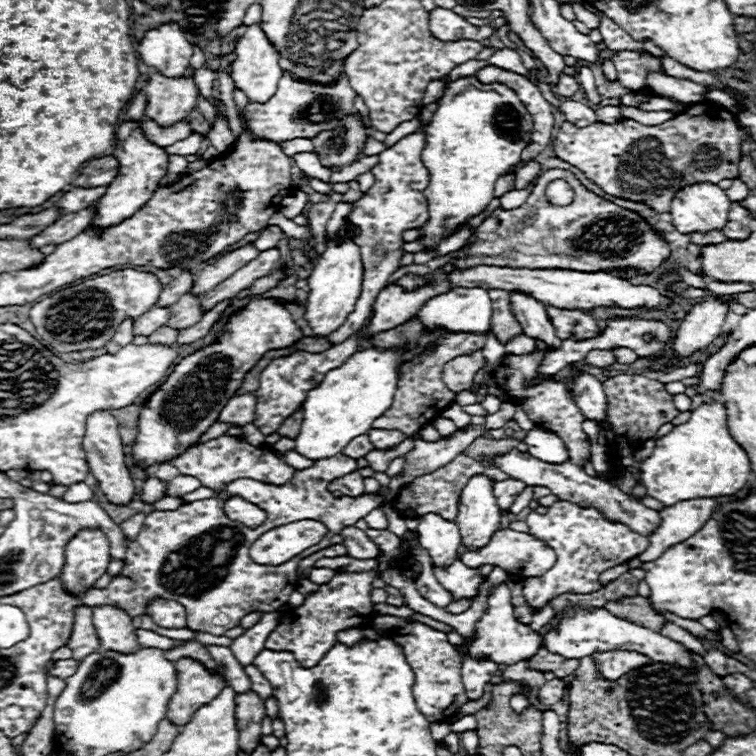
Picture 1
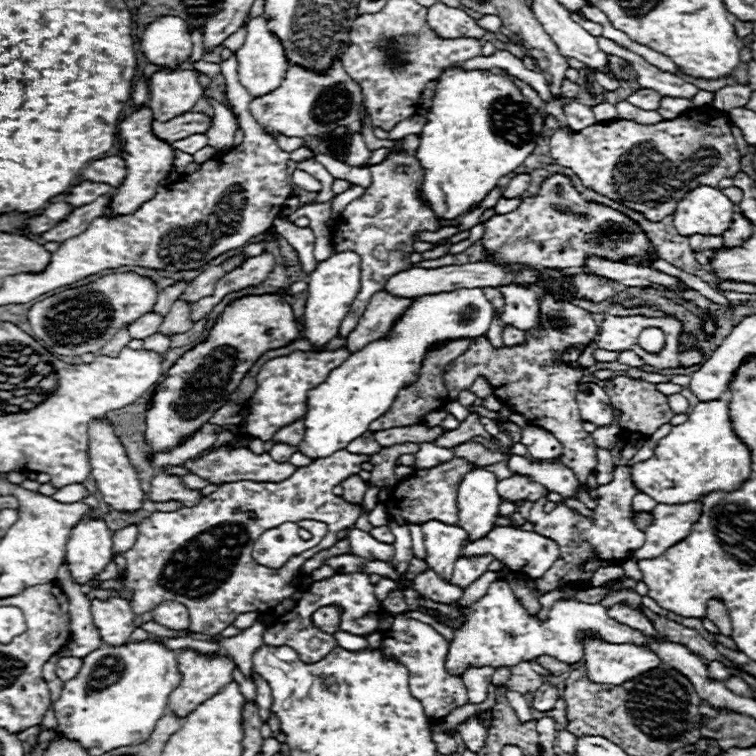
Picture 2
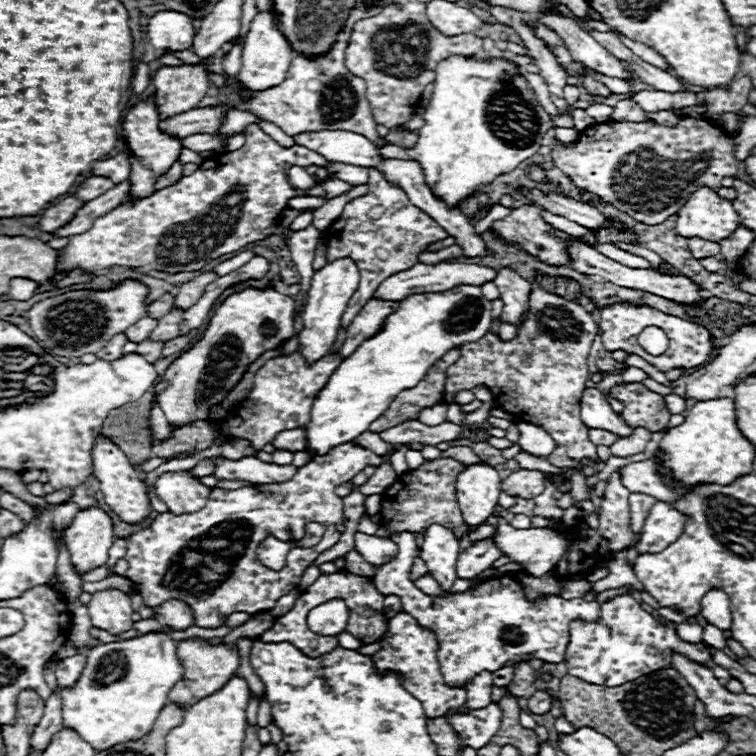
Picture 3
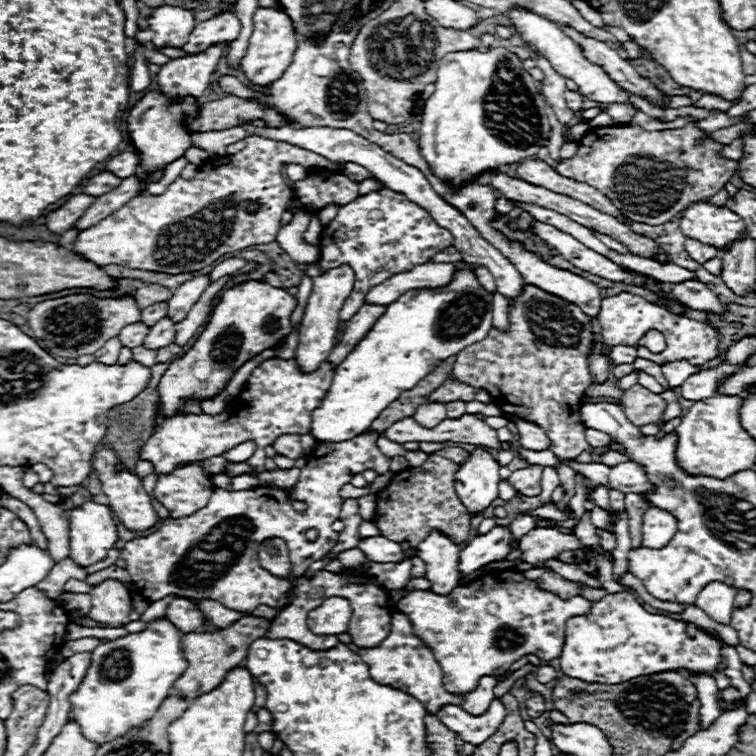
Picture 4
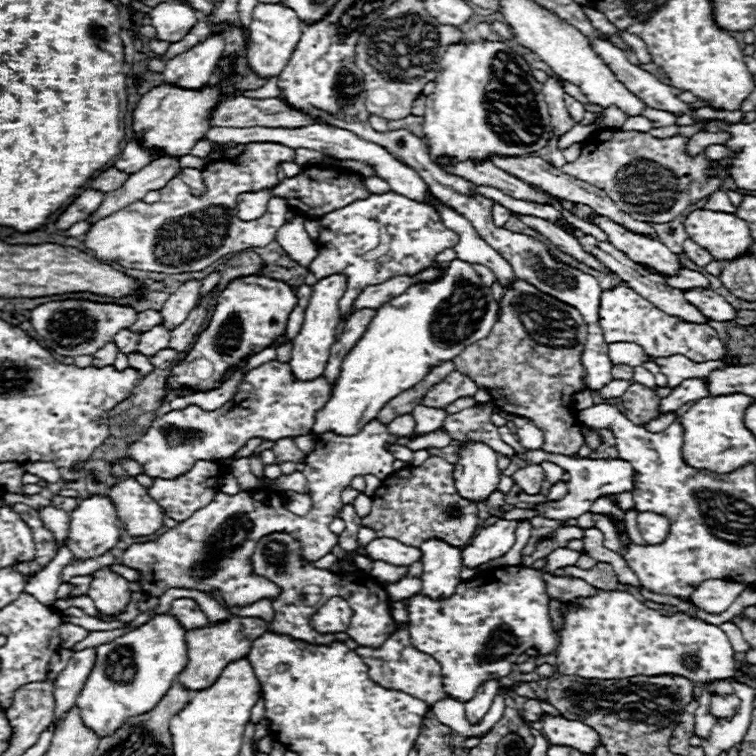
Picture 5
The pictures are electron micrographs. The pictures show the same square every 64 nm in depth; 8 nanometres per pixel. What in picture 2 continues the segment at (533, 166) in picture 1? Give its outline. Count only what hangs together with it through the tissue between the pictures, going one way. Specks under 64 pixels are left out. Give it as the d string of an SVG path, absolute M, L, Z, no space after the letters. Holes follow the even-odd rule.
M518 174L518 176L514 176L502 196L518 196L518 194L522 194L530 186L530 180L532 180L530 174Z

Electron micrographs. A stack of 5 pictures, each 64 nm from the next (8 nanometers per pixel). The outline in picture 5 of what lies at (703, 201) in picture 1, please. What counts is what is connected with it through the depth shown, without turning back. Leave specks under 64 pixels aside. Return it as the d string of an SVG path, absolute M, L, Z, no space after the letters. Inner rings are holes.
M694 210L684 218L686 234L710 250L716 260L730 260L748 252L754 244L746 222L728 212Z

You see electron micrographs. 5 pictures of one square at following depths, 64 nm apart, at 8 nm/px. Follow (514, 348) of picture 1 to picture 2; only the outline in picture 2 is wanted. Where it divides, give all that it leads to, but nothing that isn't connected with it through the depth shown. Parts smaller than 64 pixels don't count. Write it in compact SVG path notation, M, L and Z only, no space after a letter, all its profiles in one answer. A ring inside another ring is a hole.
M506 326L502 330L502 340L506 346L524 346L524 332L512 326Z

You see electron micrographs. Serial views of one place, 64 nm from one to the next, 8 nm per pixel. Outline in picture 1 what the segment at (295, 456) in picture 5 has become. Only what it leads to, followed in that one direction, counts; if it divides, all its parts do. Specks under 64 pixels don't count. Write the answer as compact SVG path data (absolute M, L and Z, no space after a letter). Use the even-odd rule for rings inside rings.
M298 410L298 414L286 418L286 422L282 422L282 426L278 428L278 434L288 436L288 438L296 438L298 430L300 430L300 424L302 424L302 410Z

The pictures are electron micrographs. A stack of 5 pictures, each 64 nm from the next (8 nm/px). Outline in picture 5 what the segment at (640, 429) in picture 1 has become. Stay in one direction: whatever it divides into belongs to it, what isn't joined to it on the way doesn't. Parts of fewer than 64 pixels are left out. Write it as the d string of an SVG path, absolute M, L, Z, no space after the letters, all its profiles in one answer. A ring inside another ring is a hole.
M632 384L622 394L622 406L626 418L630 418L634 424L644 426L646 422L660 416L660 398L656 392L642 384Z

